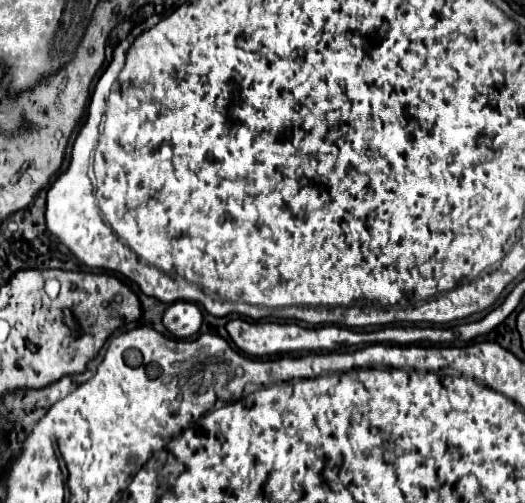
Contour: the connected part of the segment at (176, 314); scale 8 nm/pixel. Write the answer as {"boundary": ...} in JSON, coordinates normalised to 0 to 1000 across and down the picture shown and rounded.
{"boundary":[[[337,598],[326,604],[309,640],[335,672],[360,672],[375,662],[387,638],[387,620],[373,602]]]}

